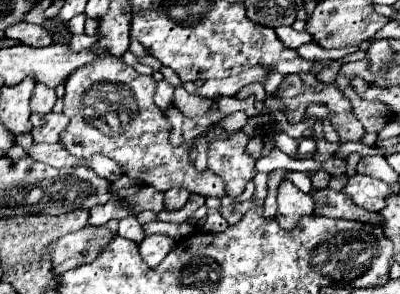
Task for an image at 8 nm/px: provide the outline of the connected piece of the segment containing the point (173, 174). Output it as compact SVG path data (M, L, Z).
M99 43L89 51L97 55L91 63L75 69L65 81L65 109L69 127L61 133L61 143L79 159L95 153L115 159L123 173L167 191L175 185L205 197L223 197L225 185L211 171L199 173L189 163L189 145L171 147L169 129L161 109L153 103L153 77L141 75L129 67L121 57L111 55Z

